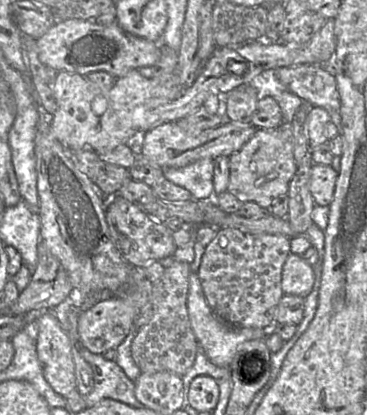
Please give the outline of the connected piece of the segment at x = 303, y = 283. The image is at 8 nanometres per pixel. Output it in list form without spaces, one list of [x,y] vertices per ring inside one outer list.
[[[290,252],[282,267],[282,292],[305,298],[314,285],[313,266],[306,263],[301,256]]]

